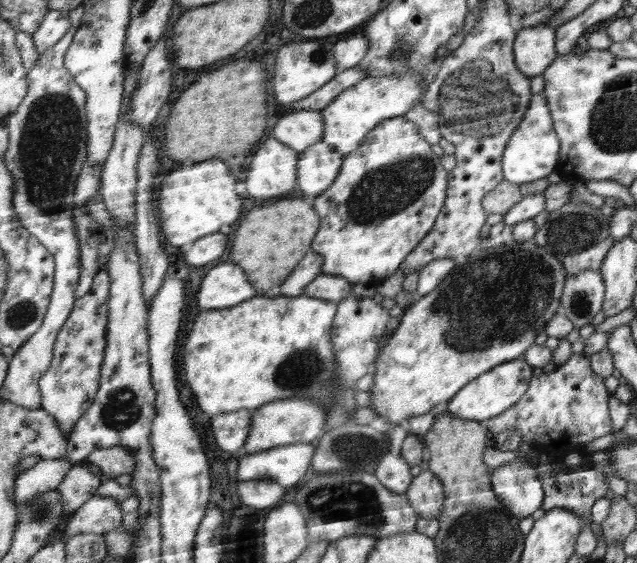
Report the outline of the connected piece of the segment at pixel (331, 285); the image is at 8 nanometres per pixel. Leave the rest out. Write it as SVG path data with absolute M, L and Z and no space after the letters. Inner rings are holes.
M322 273L304 288L304 295L338 303L352 295L353 284L352 281L340 275Z

